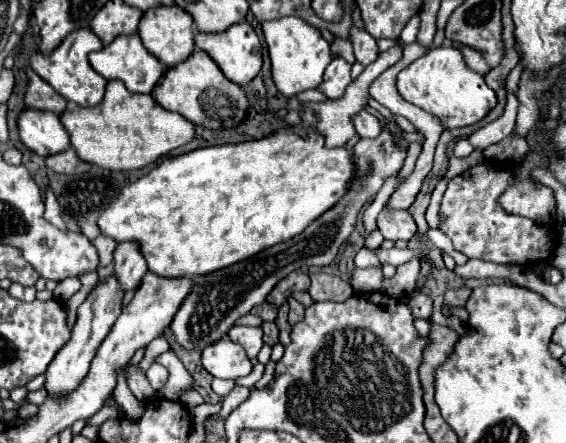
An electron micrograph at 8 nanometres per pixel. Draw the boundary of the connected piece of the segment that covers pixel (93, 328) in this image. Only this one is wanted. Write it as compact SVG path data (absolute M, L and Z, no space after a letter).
M108 277L104 283L100 283L90 295L88 299L80 305L78 309L78 321L72 329L72 337L68 341L68 345L64 345L64 349L60 349L60 353L54 357L52 365L48 365L46 371L46 391L48 397L52 399L60 399L66 397L68 393L76 391L76 387L80 385L80 381L86 377L90 363L100 347L100 341L108 335L110 327L116 323L118 315L122 313L122 297L124 293L120 293L120 289L116 289L116 277Z

